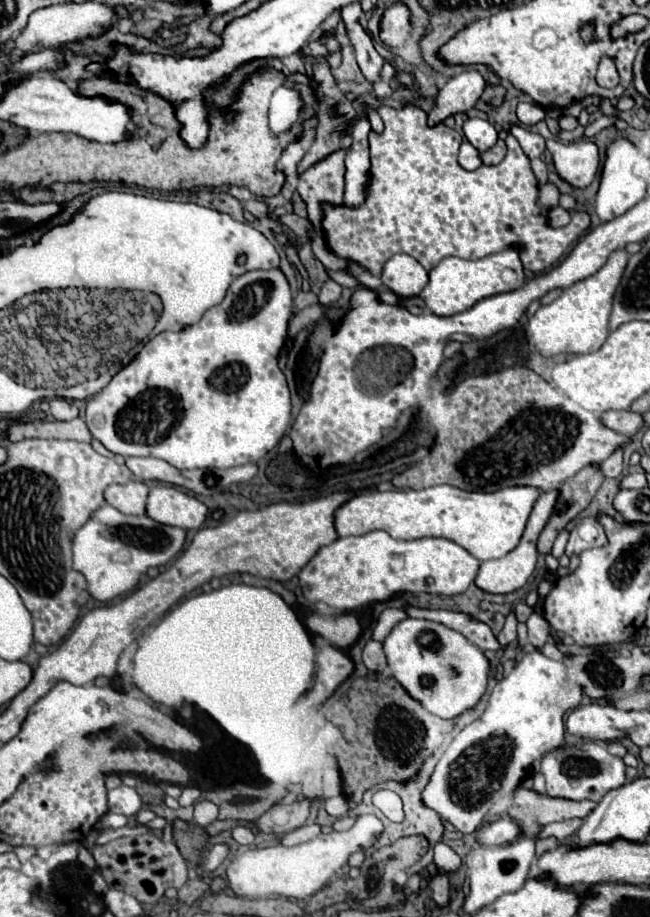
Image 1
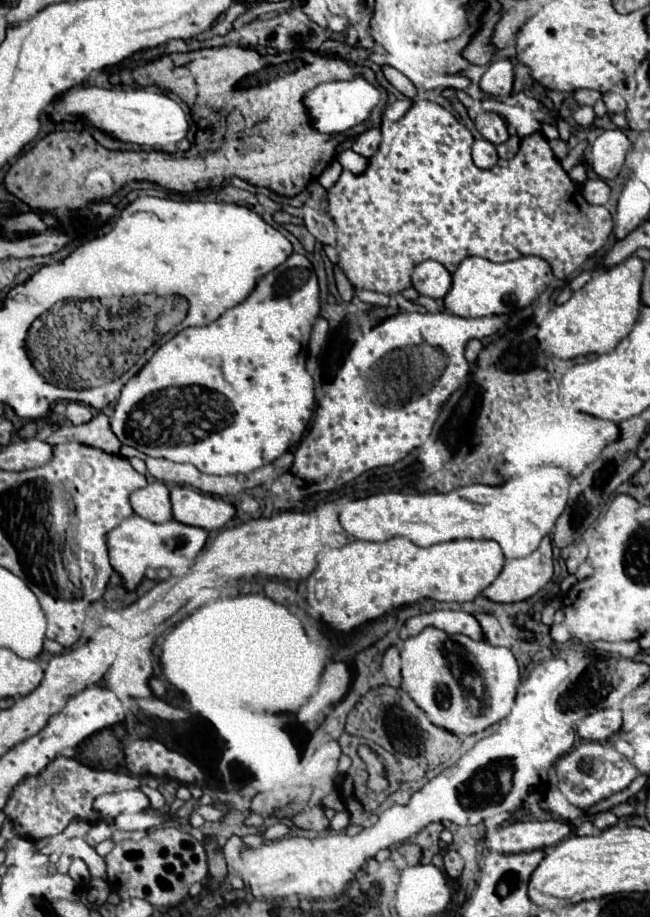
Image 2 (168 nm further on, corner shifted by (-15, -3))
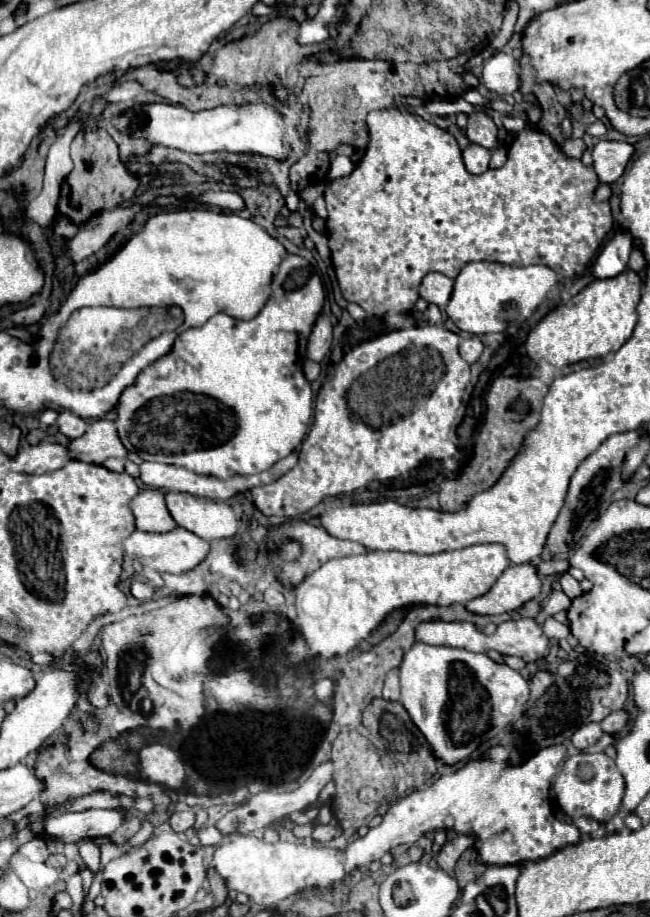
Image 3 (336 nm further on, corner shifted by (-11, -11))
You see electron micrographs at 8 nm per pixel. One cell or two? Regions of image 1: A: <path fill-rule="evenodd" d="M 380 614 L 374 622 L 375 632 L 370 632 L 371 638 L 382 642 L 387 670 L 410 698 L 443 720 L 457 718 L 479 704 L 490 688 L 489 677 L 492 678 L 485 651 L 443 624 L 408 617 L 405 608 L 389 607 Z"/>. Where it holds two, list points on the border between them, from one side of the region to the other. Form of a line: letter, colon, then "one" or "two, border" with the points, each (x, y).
A: two, border (407, 617), (404, 617), (397, 623), (381, 641)

